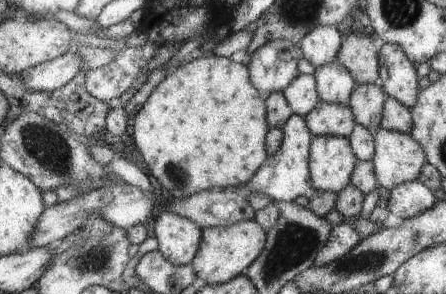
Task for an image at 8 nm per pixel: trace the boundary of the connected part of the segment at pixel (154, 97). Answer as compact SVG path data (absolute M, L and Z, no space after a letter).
M199 53L194 55L191 60L188 59L176 68L170 69L167 77L153 90L147 101L139 109L138 114L135 115L133 121L133 141L137 146L137 151L143 157L143 163L145 163L148 171L147 174L152 177L155 185L168 189L173 194L183 196L190 196L211 188L233 188L239 190L248 181L251 181L251 178L269 157L266 150L266 135L271 127L266 120L266 96L251 83L250 73L246 65L233 62L230 58L217 56L213 53Z

